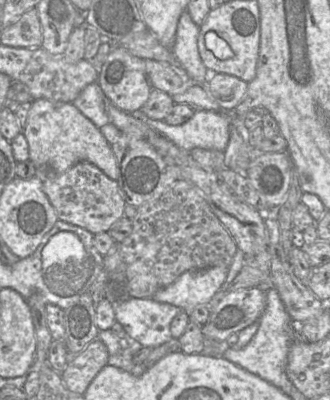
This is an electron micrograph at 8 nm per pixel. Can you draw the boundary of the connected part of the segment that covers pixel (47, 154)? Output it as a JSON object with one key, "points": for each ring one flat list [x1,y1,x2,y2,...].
{"points":[[47,99,32,101,22,130,29,146,29,160,35,168,48,166,63,173,80,161,89,162,110,179,118,180,118,166,111,145,100,129,86,118,73,103,56,103]]}

